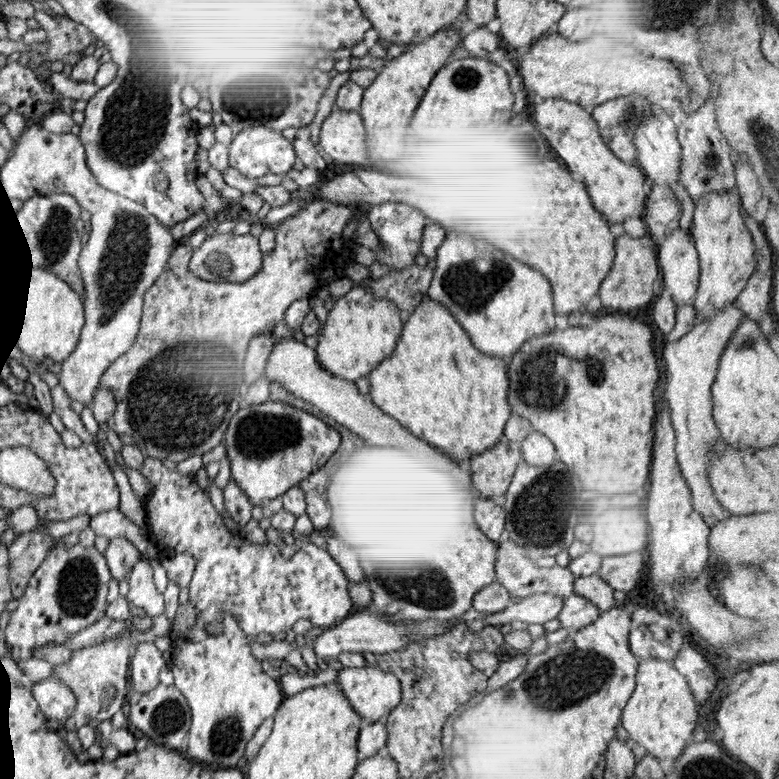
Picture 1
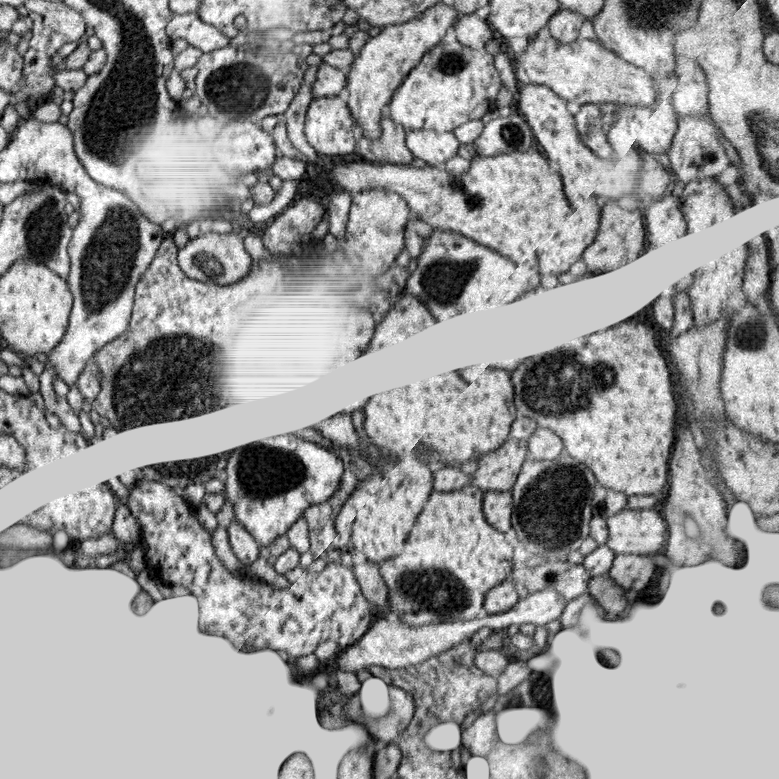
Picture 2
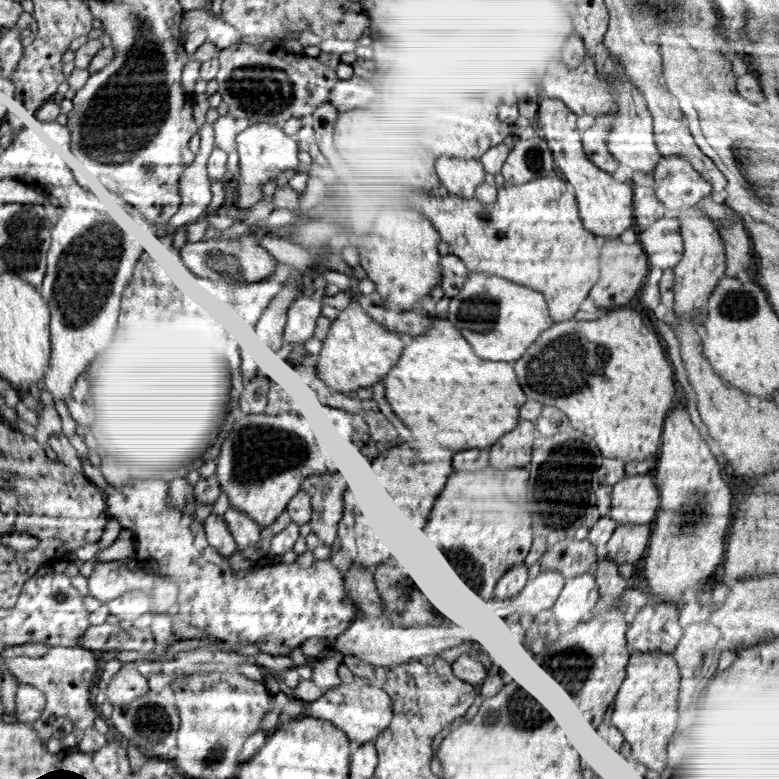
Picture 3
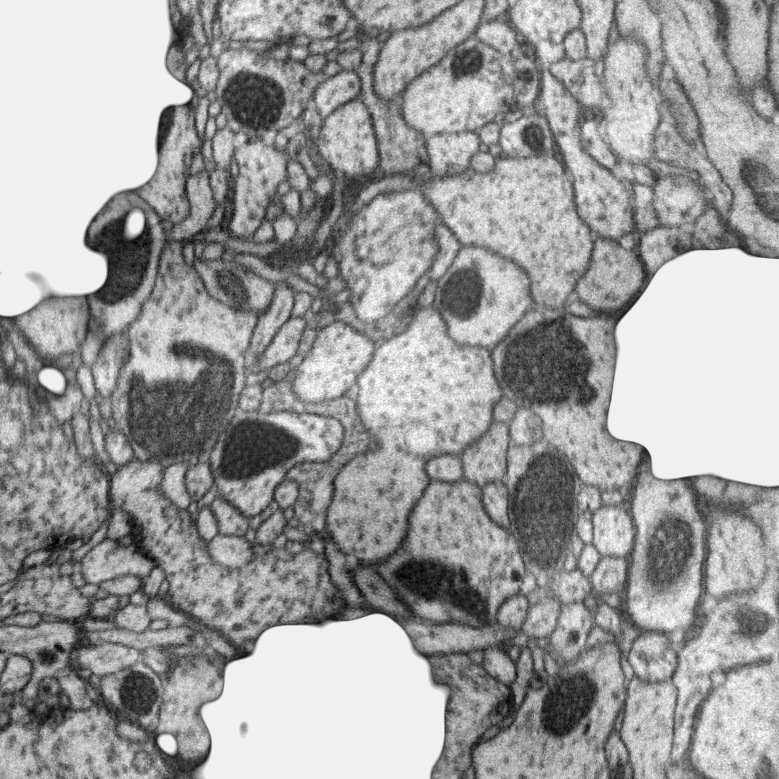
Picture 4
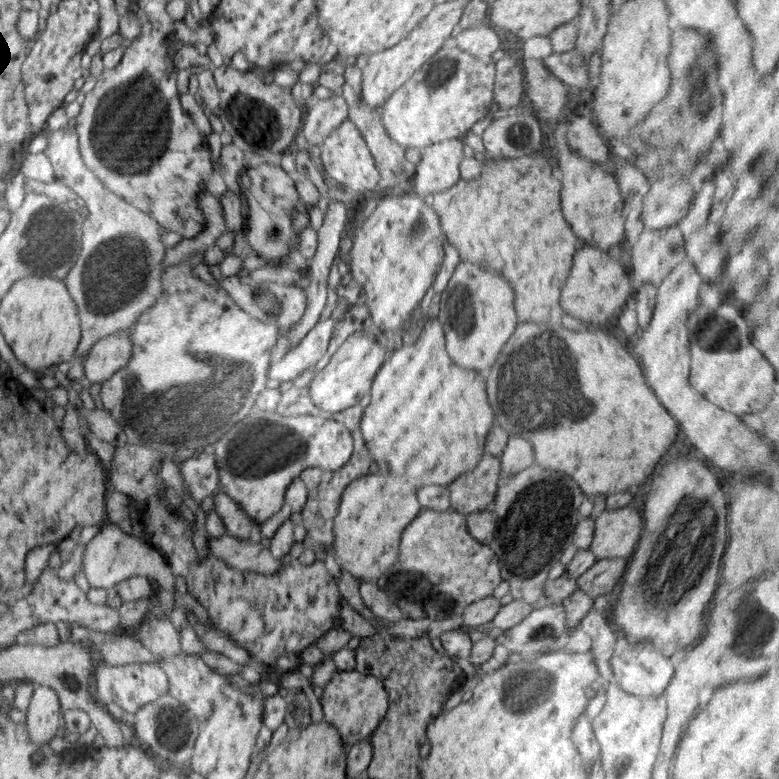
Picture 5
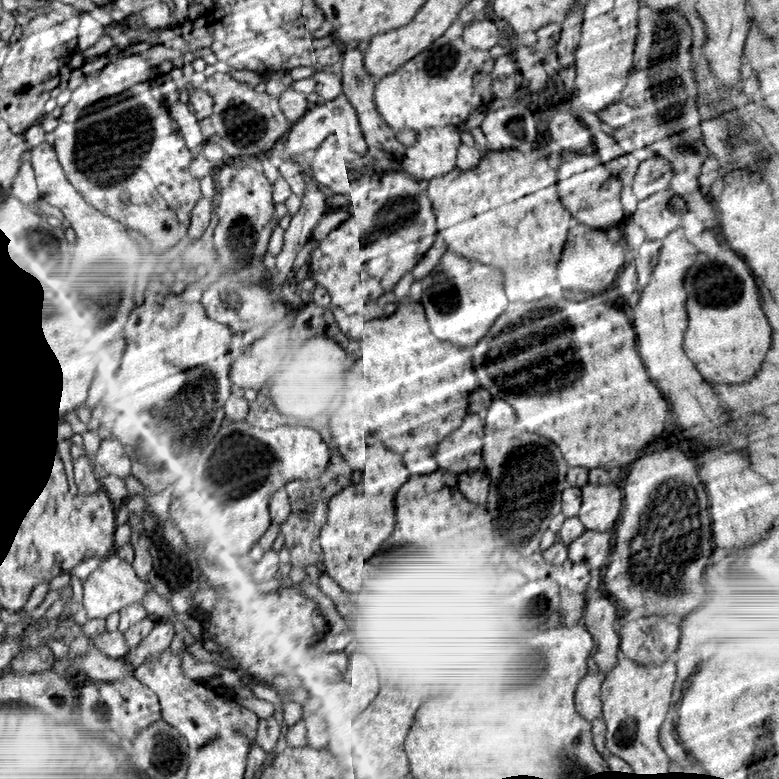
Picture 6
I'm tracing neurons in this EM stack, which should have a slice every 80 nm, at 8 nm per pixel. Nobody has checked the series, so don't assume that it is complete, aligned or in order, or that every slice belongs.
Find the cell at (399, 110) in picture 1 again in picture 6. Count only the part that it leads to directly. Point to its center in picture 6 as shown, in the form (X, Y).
(388, 52)

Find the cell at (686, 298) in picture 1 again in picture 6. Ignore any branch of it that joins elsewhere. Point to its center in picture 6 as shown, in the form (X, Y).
(658, 215)

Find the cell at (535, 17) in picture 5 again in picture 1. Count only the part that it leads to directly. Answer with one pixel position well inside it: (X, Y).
(525, 16)

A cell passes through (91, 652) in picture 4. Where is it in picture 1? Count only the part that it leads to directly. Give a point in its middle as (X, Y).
(147, 662)

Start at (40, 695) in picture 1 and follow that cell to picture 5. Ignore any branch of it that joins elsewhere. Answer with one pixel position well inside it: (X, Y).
(44, 719)

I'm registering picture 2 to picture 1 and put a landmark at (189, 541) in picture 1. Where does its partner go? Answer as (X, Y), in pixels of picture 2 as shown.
(194, 569)

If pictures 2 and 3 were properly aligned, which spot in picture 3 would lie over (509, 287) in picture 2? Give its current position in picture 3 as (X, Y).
(530, 329)

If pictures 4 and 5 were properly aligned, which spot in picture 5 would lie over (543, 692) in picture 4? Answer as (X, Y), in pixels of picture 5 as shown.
(505, 673)

